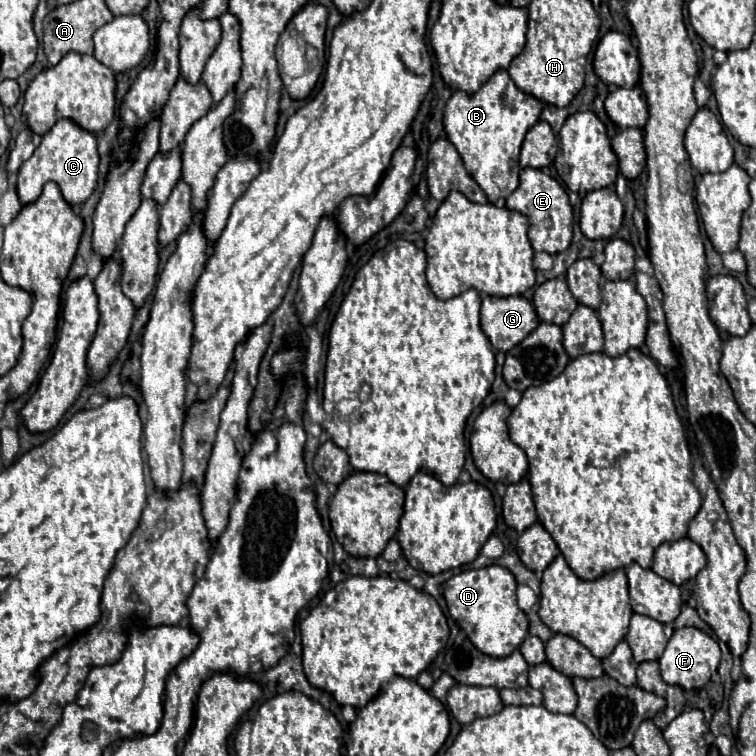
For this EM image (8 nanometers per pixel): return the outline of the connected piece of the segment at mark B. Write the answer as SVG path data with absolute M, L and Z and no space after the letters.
M504 70L496 72L476 94L468 96L466 92L458 90L446 102L446 108L444 108L444 132L446 132L448 140L456 146L456 150L458 150L462 162L464 162L466 172L486 192L490 204L494 204L498 198L506 198L508 194L512 194L518 188L520 146L522 146L522 140L524 140L526 132L538 122L540 112L542 112L542 102L536 100L530 94L520 92L516 88L516 84L510 80L508 72L504 72Z

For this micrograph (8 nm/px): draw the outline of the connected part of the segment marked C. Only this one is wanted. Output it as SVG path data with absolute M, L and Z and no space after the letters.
M58 120L52 126L52 130L42 136L42 142L34 150L34 154L20 166L16 190L20 202L26 206L38 200L42 186L46 182L56 182L60 186L64 200L72 208L76 208L84 204L86 198L94 192L96 180L98 180L98 150L94 134L82 130L72 120Z

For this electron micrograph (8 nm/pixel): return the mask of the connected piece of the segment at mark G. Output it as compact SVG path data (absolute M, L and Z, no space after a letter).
M482 296L480 326L498 352L508 352L540 324L532 304L524 296Z

